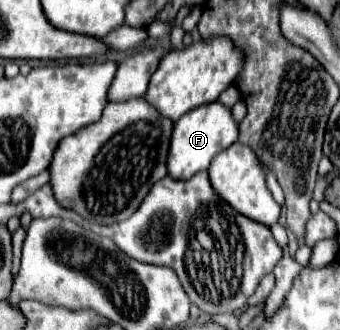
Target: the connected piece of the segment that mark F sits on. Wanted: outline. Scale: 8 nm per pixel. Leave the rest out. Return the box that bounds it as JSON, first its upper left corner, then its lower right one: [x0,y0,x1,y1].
[168,101,238,179]

